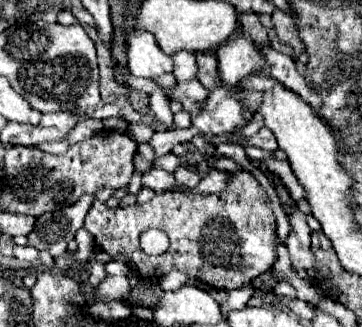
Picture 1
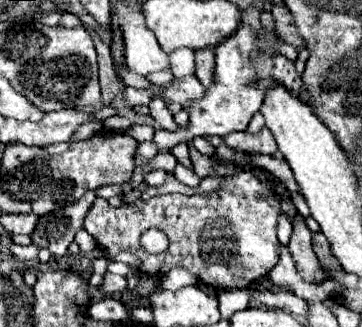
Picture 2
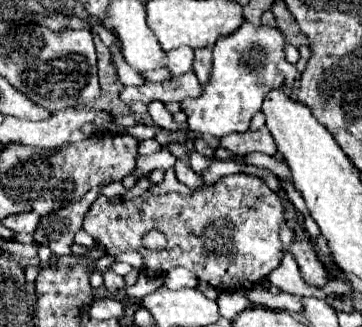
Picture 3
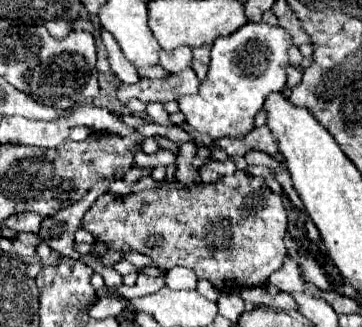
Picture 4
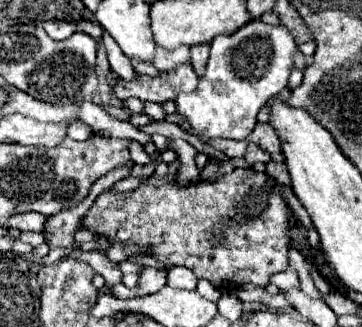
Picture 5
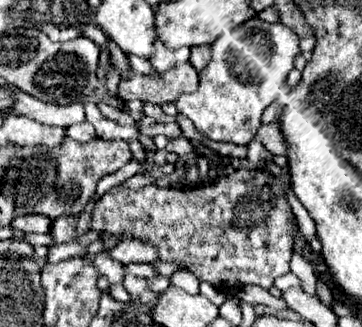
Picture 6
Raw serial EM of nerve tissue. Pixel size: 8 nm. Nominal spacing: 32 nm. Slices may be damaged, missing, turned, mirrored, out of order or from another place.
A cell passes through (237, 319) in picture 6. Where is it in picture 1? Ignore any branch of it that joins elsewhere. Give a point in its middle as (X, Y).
(235, 300)

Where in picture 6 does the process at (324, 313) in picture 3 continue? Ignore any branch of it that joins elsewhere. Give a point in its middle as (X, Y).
(309, 307)

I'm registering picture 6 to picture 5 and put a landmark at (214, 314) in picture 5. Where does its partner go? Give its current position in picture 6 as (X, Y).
(216, 316)

